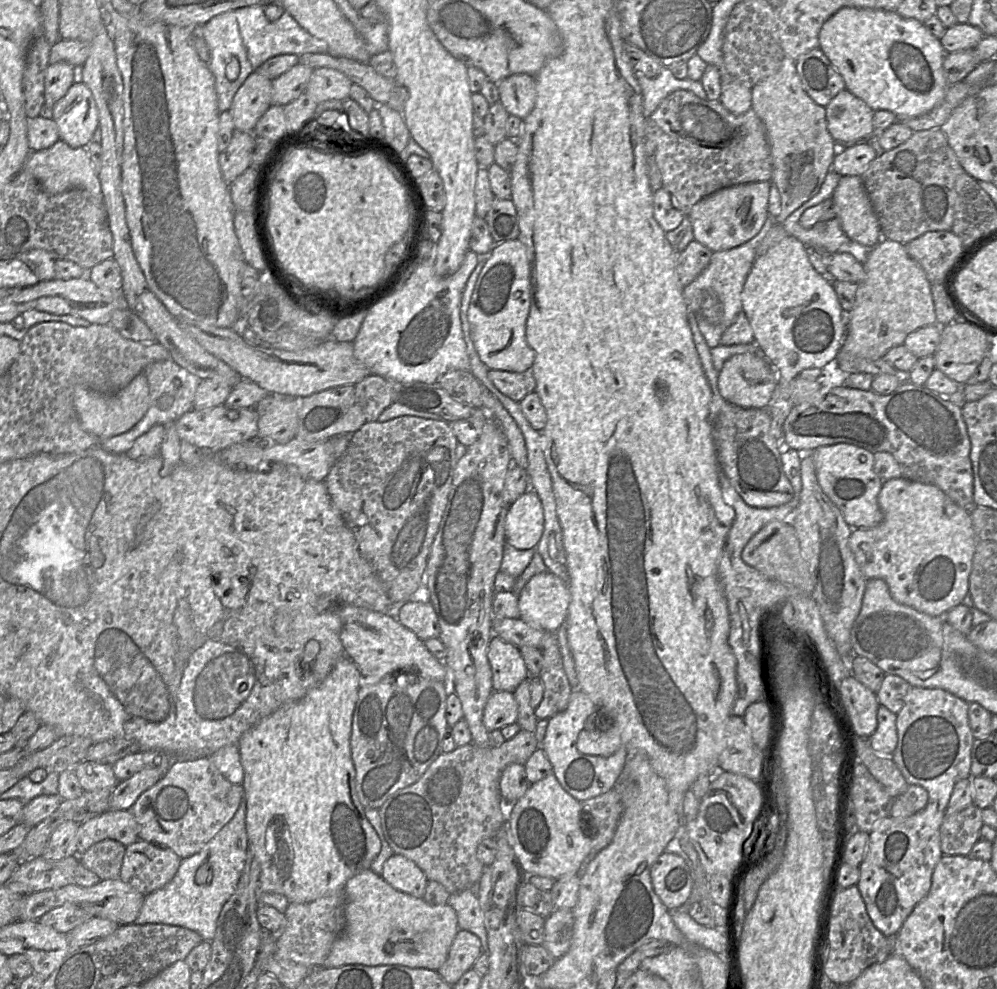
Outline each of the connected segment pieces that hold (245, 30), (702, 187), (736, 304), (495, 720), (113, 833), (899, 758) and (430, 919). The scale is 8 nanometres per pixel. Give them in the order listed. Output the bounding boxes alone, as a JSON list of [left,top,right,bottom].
[[234,5,328,70],[645,90,772,215],[682,214,774,348],[483,691,518,732],[77,810,139,856],[857,687,975,937],[321,869,458,971]]

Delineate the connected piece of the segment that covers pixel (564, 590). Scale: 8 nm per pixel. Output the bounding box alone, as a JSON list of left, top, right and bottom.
[518,572,568,632]

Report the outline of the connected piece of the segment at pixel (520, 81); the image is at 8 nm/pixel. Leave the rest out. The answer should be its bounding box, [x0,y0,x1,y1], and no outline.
[497,74,536,120]

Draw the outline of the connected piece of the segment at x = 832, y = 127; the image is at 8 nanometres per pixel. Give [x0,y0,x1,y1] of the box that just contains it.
[827,88,874,147]

